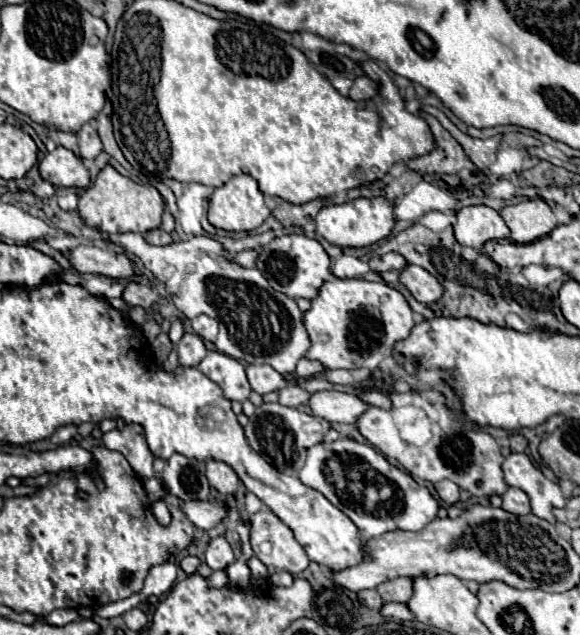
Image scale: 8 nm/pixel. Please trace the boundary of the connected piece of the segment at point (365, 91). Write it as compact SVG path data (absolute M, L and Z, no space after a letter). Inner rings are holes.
M362 75L362 77L358 77L354 81L354 85L350 89L350 99L354 99L354 101L368 101L368 99L376 97L376 93L378 93L378 83L372 81L370 77Z

